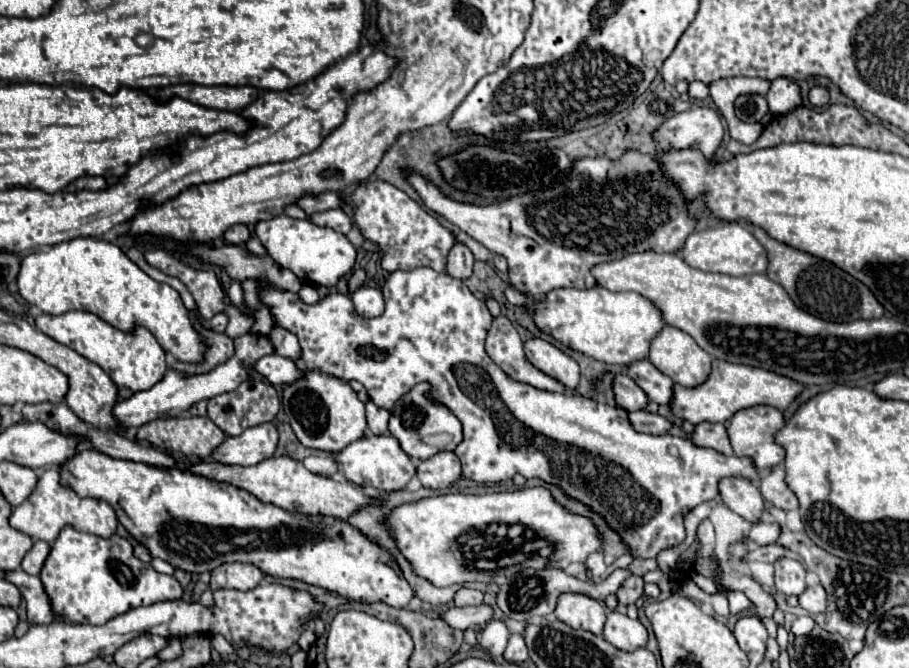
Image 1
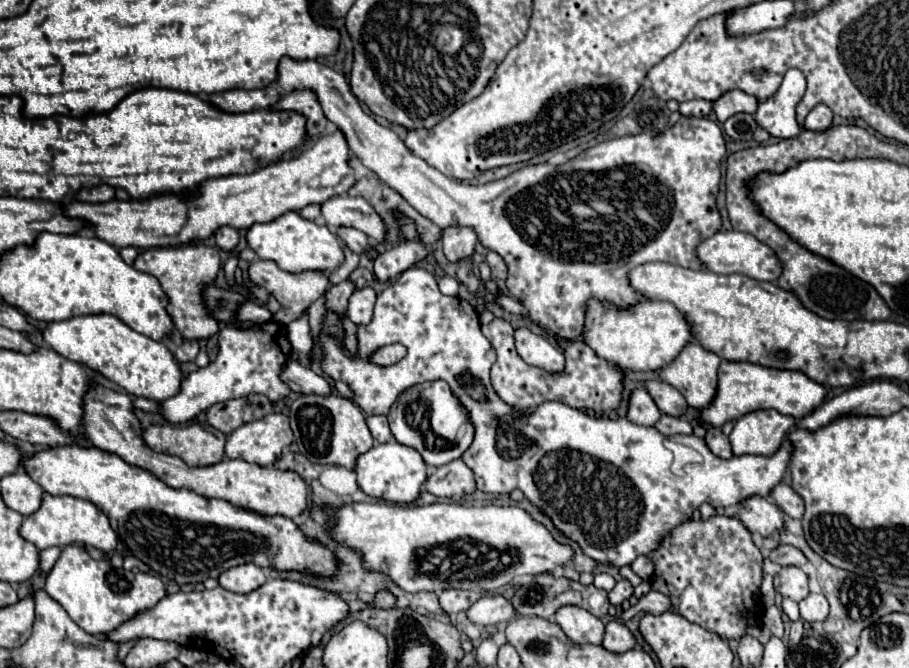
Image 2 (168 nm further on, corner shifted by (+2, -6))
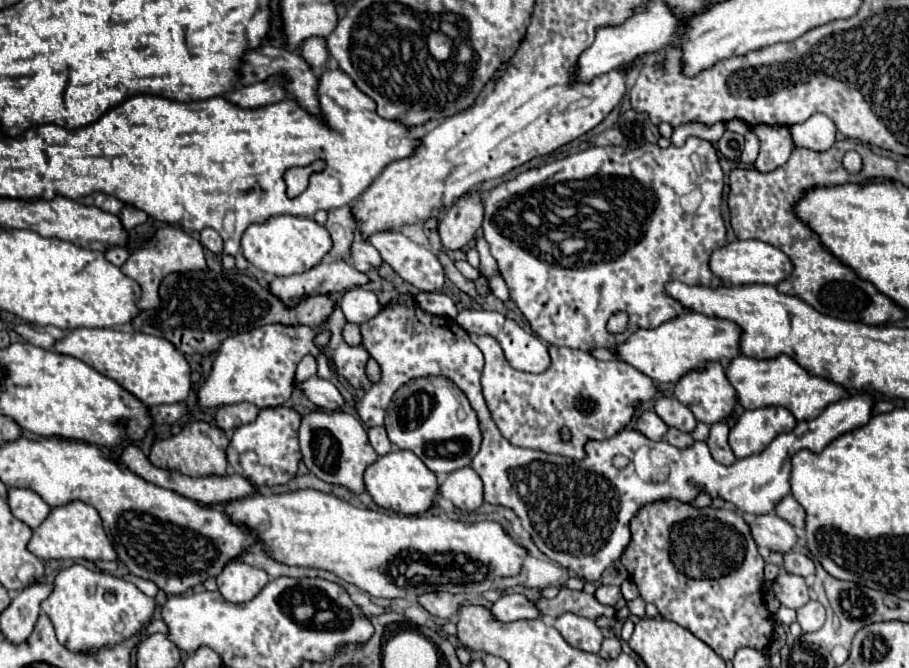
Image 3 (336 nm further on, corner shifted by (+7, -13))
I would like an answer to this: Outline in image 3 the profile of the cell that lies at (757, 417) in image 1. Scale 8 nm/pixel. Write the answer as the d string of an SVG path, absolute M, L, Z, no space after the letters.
M763 407L745 411L729 433L729 445L737 459L761 453L775 435L791 431L797 419L785 407Z

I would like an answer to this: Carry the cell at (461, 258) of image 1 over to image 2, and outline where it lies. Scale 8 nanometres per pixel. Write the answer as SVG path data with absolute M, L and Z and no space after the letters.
M448 226L442 230L442 242L444 242L444 254L450 262L470 258L476 246L476 232L470 226Z

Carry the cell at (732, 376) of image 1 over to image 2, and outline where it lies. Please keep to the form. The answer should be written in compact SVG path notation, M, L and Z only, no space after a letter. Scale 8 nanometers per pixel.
M722 360L718 370L718 394L714 402L702 410L702 420L712 426L722 426L728 420L736 420L748 412L762 408L774 408L798 420L818 408L824 402L826 392L826 386L810 380L804 372L798 370L776 370L752 362Z

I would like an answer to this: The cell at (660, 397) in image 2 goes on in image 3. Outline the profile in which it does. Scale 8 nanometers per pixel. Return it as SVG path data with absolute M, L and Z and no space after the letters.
M659 397L655 401L655 413L669 425L679 431L691 433L695 429L695 417L687 405L679 403L675 397Z

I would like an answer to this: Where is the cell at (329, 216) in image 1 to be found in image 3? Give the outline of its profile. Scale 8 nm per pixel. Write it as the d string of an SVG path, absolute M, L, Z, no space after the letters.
M359 237L351 243L351 259L353 259L353 267L363 273L377 269L383 263L379 251L371 243L361 241Z

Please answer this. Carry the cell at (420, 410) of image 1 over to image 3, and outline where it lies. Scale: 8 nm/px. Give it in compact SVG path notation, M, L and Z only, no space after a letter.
M421 377L403 385L387 407L385 429L393 445L413 451L437 475L467 467L481 445L475 411L465 393L445 377Z

